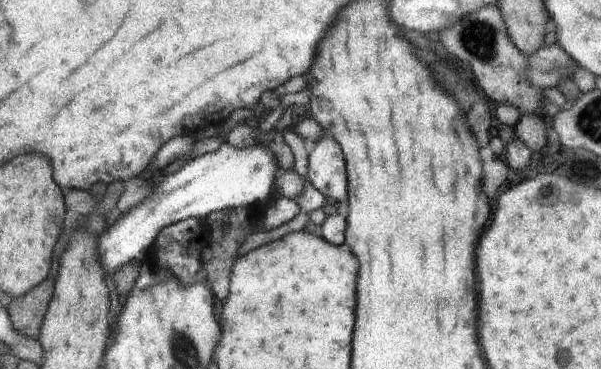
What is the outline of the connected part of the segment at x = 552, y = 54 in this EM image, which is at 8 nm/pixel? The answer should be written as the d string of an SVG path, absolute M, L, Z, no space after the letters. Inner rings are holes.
M559 44L542 45L535 53L527 57L528 69L526 70L526 80L536 88L555 88L564 79L571 80L573 73L579 69L577 62L572 59L559 47Z

